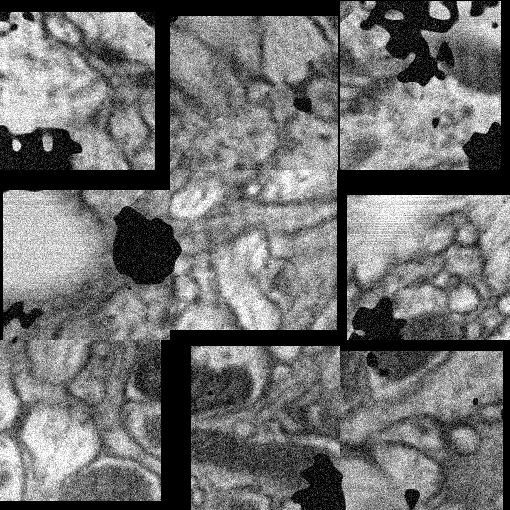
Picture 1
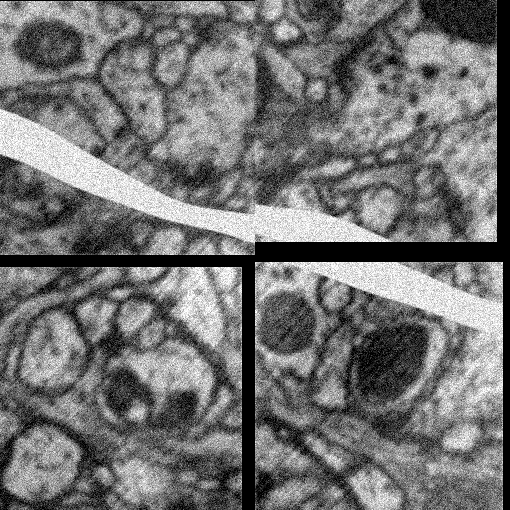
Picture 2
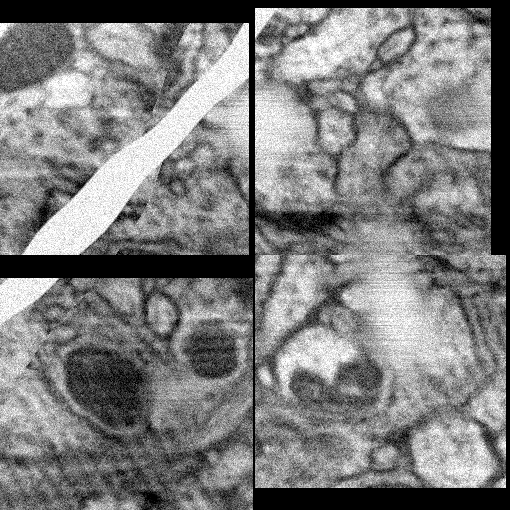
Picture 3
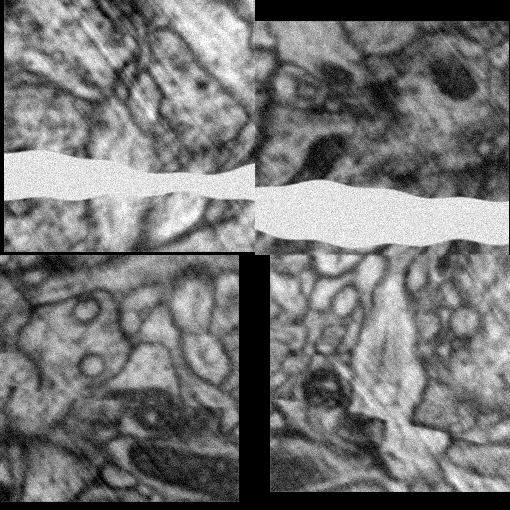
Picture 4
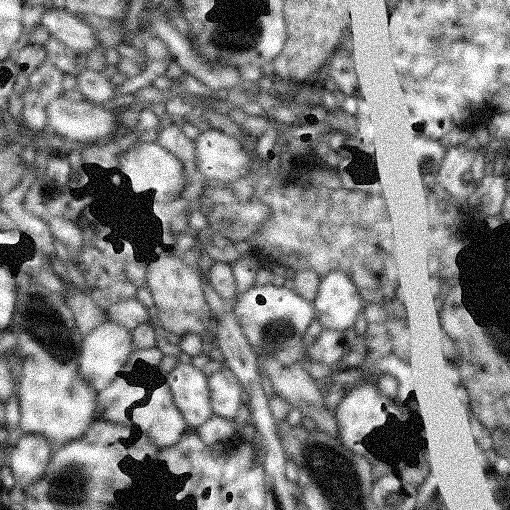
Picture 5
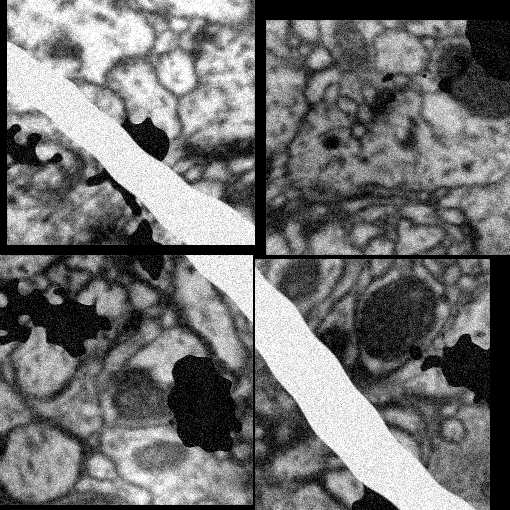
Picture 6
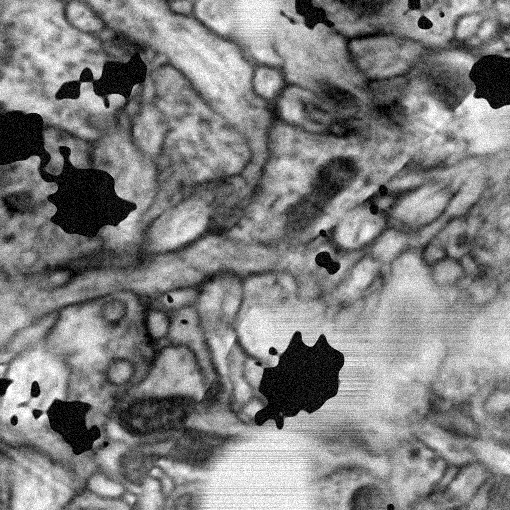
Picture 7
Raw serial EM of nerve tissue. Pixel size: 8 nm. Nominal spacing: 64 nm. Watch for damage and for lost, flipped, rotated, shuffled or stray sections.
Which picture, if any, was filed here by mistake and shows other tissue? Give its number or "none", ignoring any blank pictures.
5

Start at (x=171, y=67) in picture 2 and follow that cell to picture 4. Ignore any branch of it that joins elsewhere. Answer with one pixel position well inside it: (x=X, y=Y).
(x=146, y=94)

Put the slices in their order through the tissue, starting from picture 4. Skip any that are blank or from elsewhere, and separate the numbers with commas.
4, 7, 1, 6, 3, 2

